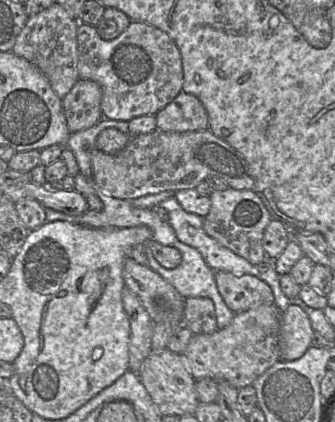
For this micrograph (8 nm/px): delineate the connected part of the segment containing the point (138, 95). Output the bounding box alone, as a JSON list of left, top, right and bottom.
[77,21,183,121]

